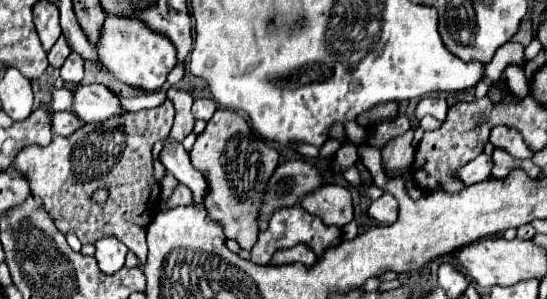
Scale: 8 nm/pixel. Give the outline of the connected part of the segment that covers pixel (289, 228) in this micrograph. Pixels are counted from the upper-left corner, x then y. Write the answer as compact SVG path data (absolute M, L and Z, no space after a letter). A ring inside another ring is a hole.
M295 205L295 207L287 207L287 209L277 209L273 213L273 217L269 219L267 231L259 233L259 239L253 245L253 249L251 249L251 261L259 263L259 265L267 265L271 261L271 257L273 257L275 251L287 249L287 247L295 247L299 243L309 245L315 251L315 255L319 257L327 247L339 245L339 241L341 241L341 229L339 227L325 225L319 217L307 213L303 207Z

